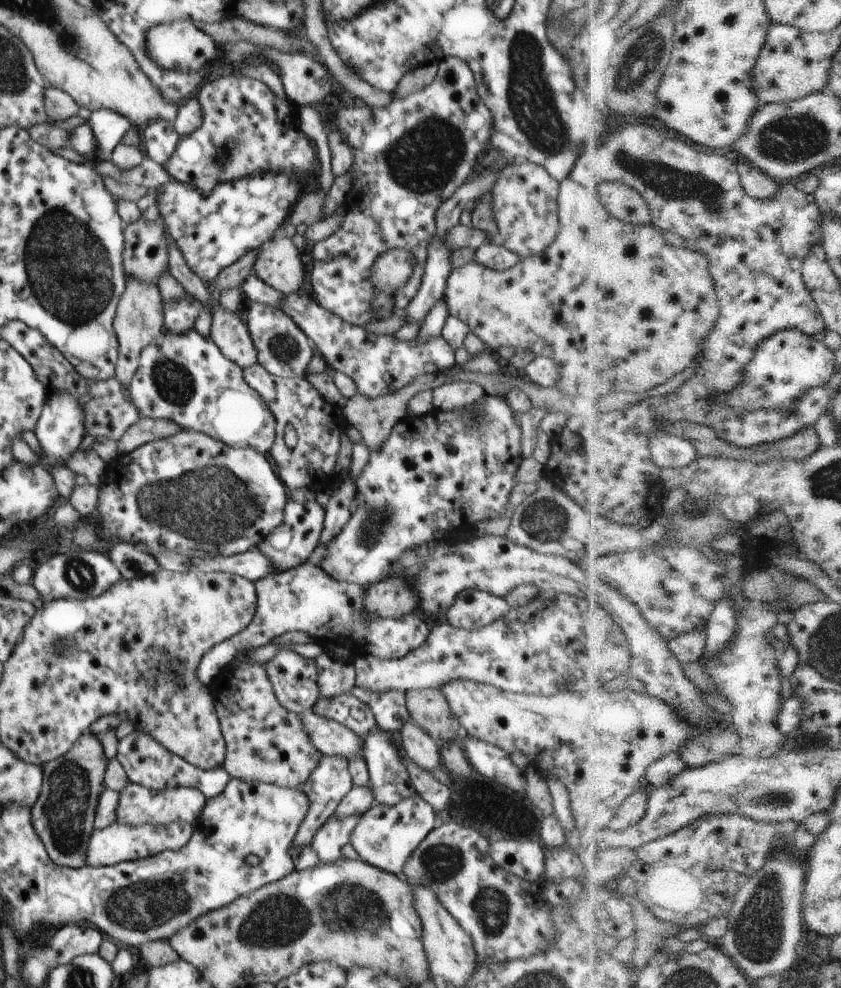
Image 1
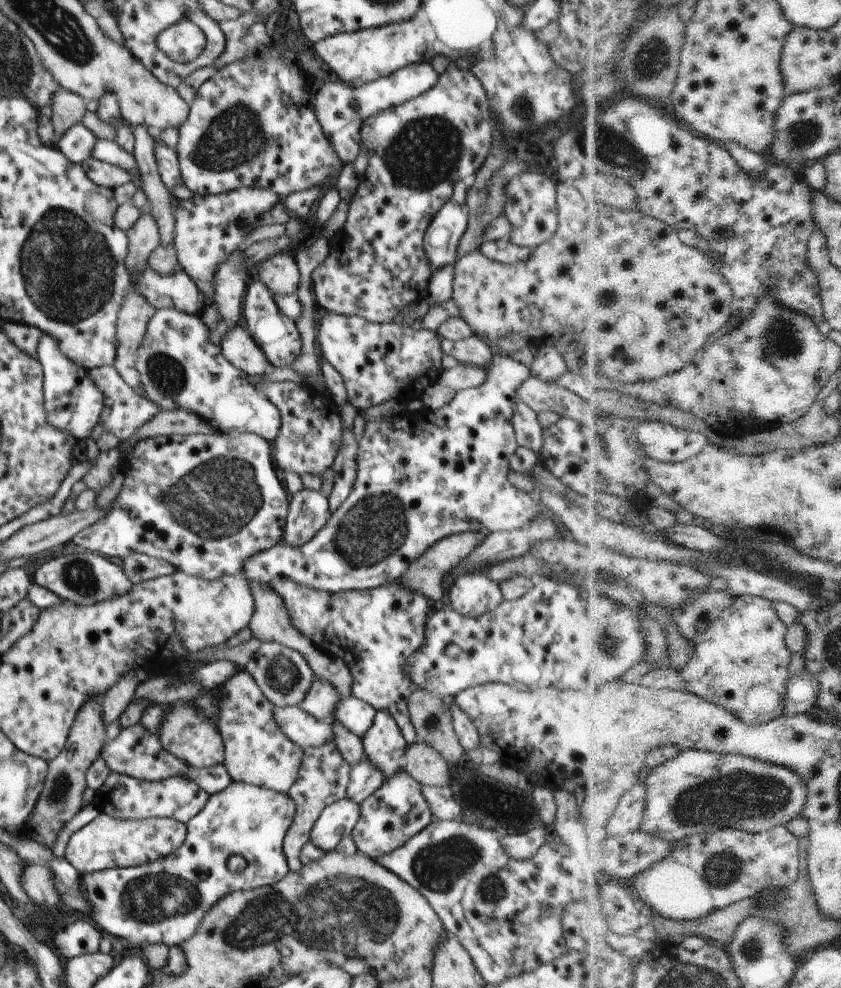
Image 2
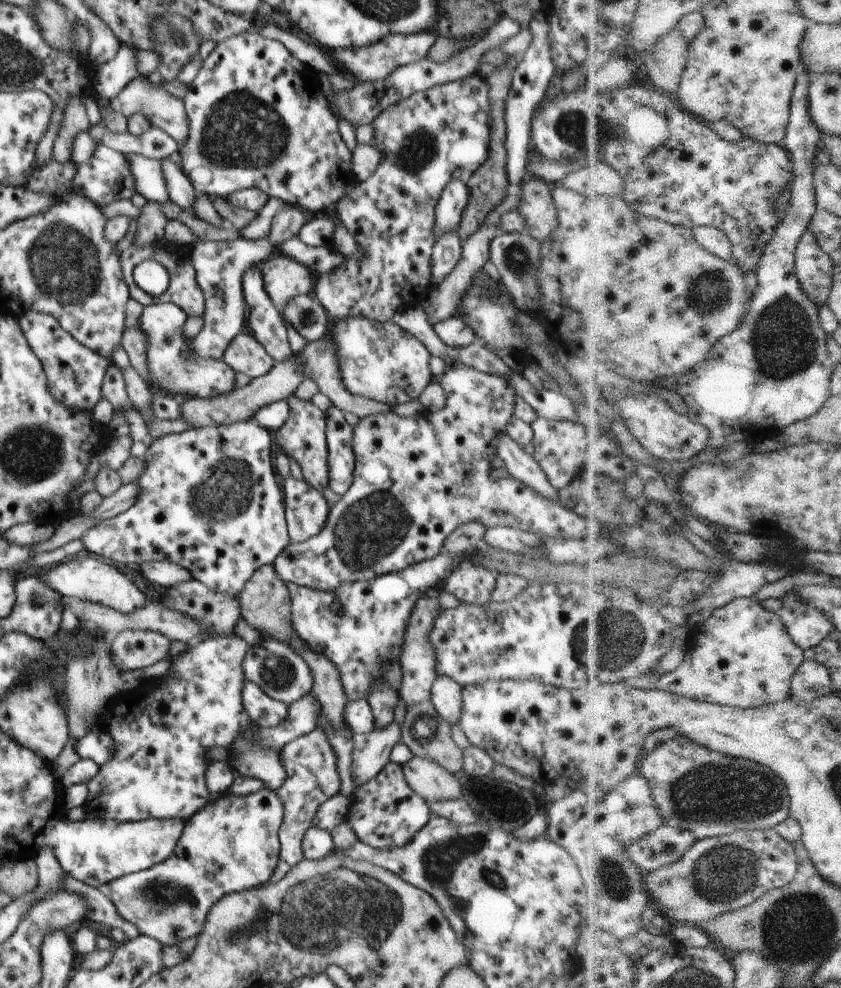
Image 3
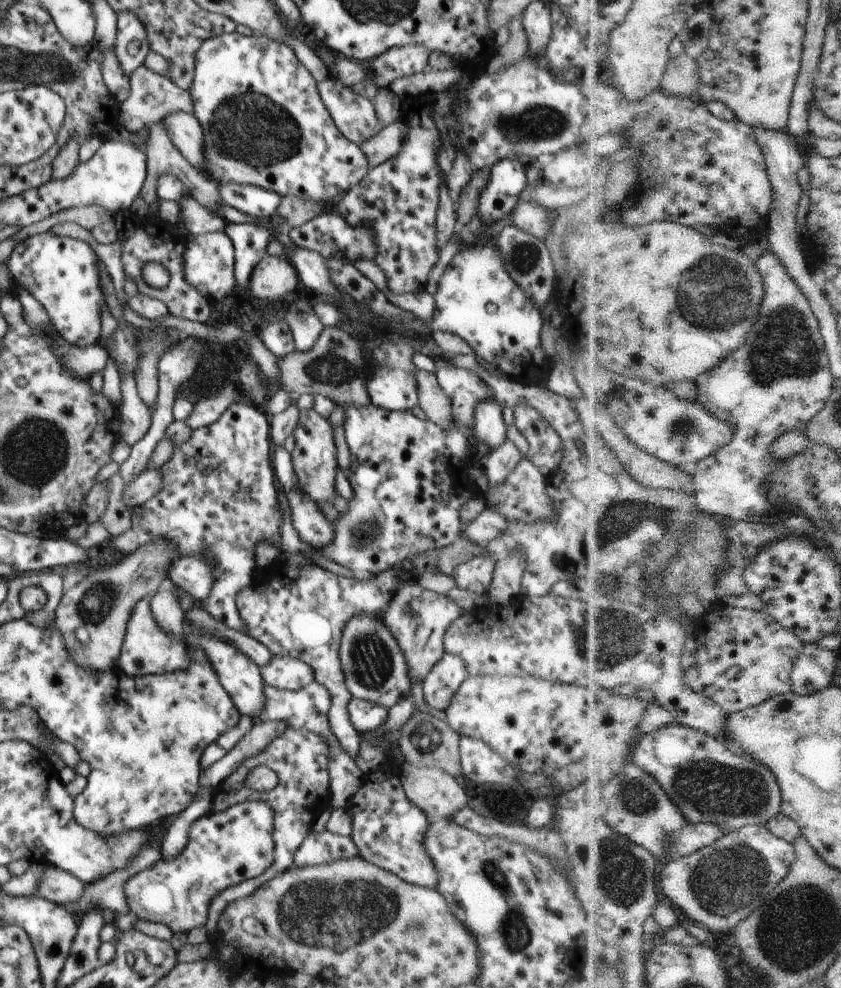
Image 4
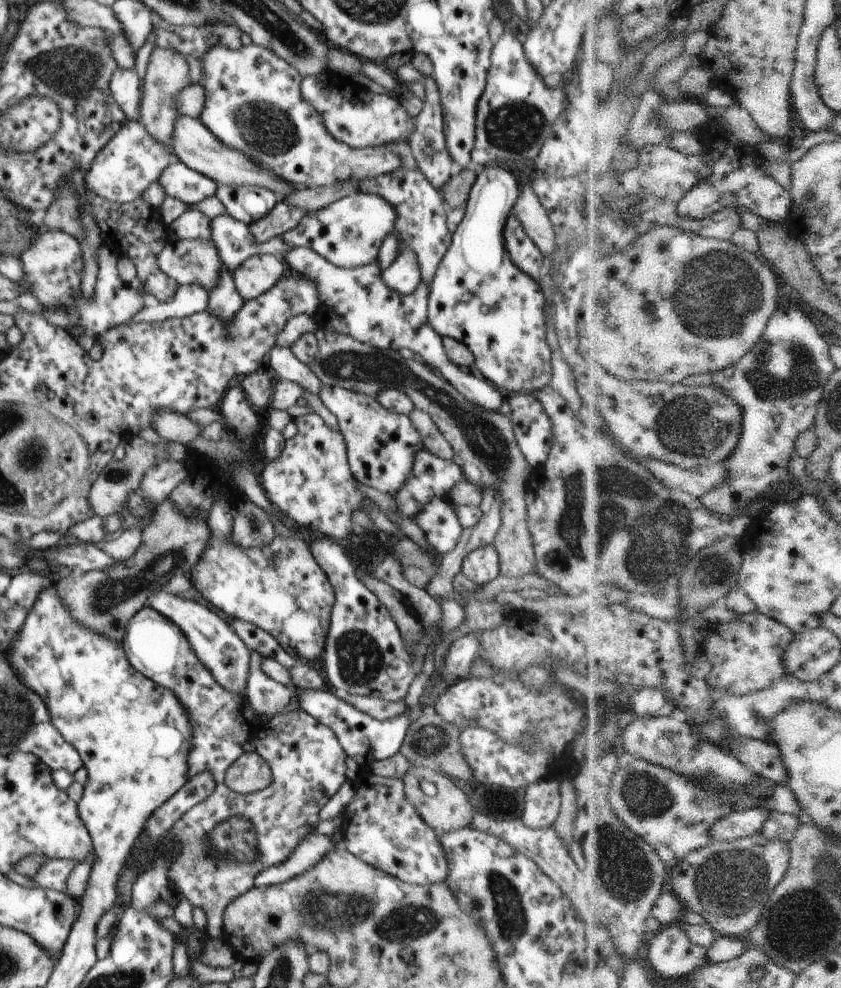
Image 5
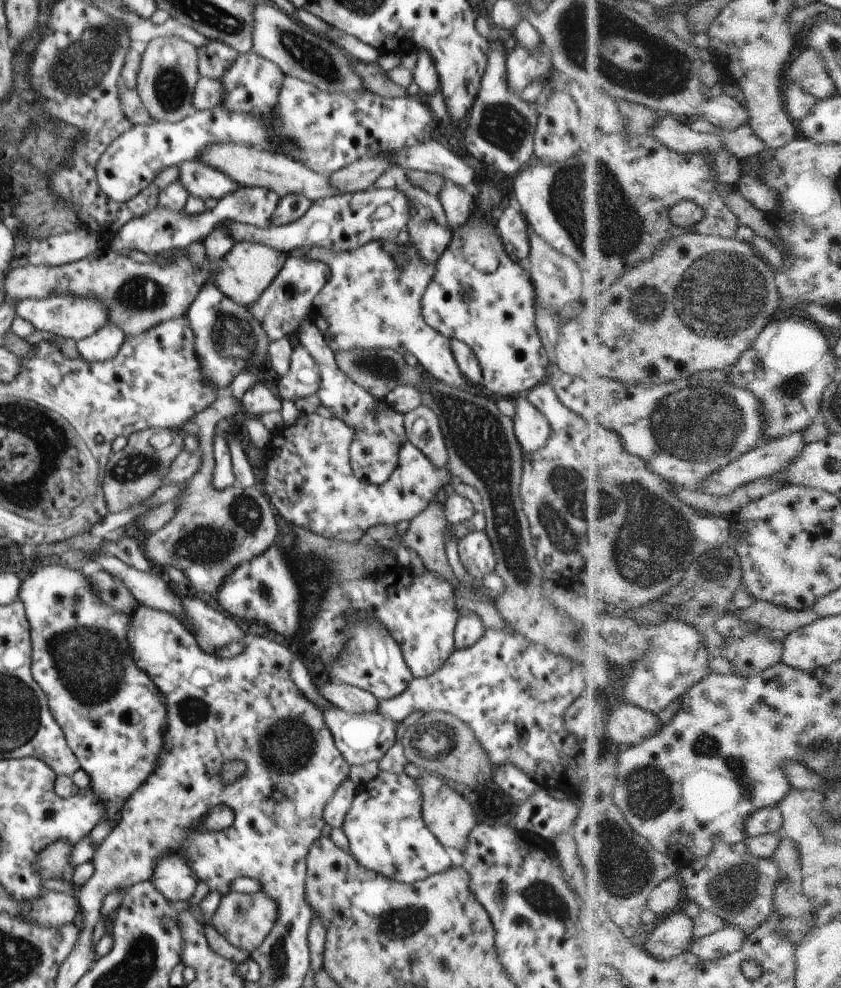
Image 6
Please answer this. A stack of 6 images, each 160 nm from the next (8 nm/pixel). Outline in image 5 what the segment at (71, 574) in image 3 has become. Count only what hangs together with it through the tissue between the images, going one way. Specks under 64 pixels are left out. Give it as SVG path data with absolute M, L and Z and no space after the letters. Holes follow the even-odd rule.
M152 606L142 608L129 620L121 645L131 666L141 675L159 684L160 687L170 688L170 692L174 692L181 702L183 710L189 714L189 719L193 724L193 745L187 760L189 780L201 772L210 771L216 781L214 792L206 800L183 814L182 818L176 821L167 838L157 845L150 855L147 855L145 870L153 867L153 862L158 857L166 857L171 864L167 874L171 886L181 897L186 897L194 907L201 908L206 913L206 935L221 939L225 908L235 898L249 891L262 871L283 863L302 840L316 832L317 824L321 821L320 809L338 792L342 784L348 782L345 763L347 754L338 742L334 731L306 711L297 709L291 713L277 714L273 717L259 715L252 710L245 694L236 695L224 690L196 656L178 625ZM250 751L258 753L270 765L273 781L268 788L258 793L245 795L233 791L225 783L225 774L237 758ZM237 816L248 817L257 828L258 856L251 863L222 859L209 848L209 832L219 822Z

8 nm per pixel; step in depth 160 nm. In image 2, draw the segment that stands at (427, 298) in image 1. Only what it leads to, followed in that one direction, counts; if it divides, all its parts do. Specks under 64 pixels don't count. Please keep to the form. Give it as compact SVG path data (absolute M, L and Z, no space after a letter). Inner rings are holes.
M448 201L432 219L423 238L427 262L432 273L457 262L457 246L466 229L465 206Z

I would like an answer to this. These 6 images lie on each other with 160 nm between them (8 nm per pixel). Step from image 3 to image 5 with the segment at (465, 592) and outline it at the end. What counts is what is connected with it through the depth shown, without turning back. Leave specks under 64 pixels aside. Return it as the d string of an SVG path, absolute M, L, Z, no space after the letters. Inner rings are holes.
M492 545L473 550L461 564L461 572L472 582L482 586L500 574L499 556Z

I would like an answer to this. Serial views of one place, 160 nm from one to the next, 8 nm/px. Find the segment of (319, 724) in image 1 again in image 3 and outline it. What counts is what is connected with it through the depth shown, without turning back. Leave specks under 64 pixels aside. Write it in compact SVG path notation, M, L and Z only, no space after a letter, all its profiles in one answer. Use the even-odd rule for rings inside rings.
M244 678L242 702L251 722L258 727L278 726L288 716L288 705L271 698L248 678Z

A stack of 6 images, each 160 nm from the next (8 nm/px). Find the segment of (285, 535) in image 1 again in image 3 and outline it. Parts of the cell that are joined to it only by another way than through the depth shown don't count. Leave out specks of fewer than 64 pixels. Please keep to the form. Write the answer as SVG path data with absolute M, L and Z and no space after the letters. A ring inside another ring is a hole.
M292 476L286 478L283 486L285 520L291 543L318 536L331 510L326 498L304 480Z

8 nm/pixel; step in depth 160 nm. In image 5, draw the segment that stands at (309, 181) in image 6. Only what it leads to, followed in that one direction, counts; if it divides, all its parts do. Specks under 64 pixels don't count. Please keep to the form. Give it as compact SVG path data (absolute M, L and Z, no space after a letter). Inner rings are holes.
M178 115L174 123L171 148L178 160L188 168L211 178L217 185L258 185L269 188L274 192L281 190L283 194L289 195L296 187L292 187L285 180L278 179L270 171L261 167L250 159L246 153L235 151L222 144L220 140L204 126L204 123L197 118L188 115Z

